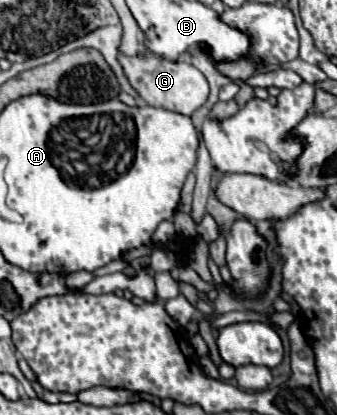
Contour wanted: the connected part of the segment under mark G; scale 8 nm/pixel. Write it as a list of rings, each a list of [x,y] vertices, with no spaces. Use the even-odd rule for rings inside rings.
[[[119,57],[121,69],[127,77],[127,81],[131,83],[131,87],[139,93],[139,97],[151,105],[151,107],[163,107],[175,113],[183,113],[183,115],[191,115],[193,111],[197,111],[209,95],[209,85],[207,79],[203,77],[203,73],[199,69],[195,69],[191,63],[187,61],[167,61],[167,59],[159,59],[159,57]]]

